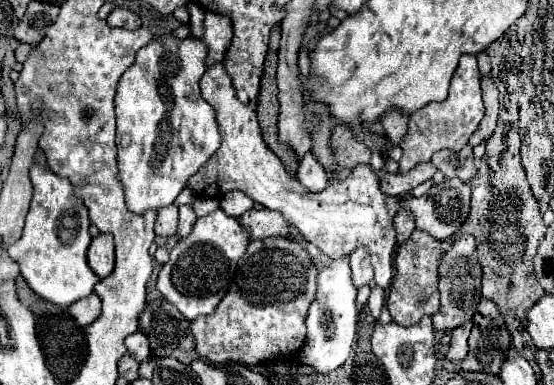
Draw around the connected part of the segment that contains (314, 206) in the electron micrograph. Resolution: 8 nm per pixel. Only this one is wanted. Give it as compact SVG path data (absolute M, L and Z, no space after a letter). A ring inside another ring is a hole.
M222 63L206 67L200 79L200 89L204 101L208 101L216 111L222 145L220 151L214 153L214 159L210 159L210 163L206 163L206 167L202 167L202 171L190 179L188 187L200 197L214 199L222 199L224 193L234 189L246 193L256 203L280 211L290 225L298 227L306 241L314 243L330 259L338 259L344 253L352 253L358 245L366 245L370 249L370 261L376 273L374 283L388 291L394 277L392 255L396 249L396 233L388 217L384 193L380 191L378 177L372 167L358 165L352 169L348 179L334 181L322 193L314 195L306 191L294 177L290 177L282 161L266 147L256 111L238 99L232 79Z

